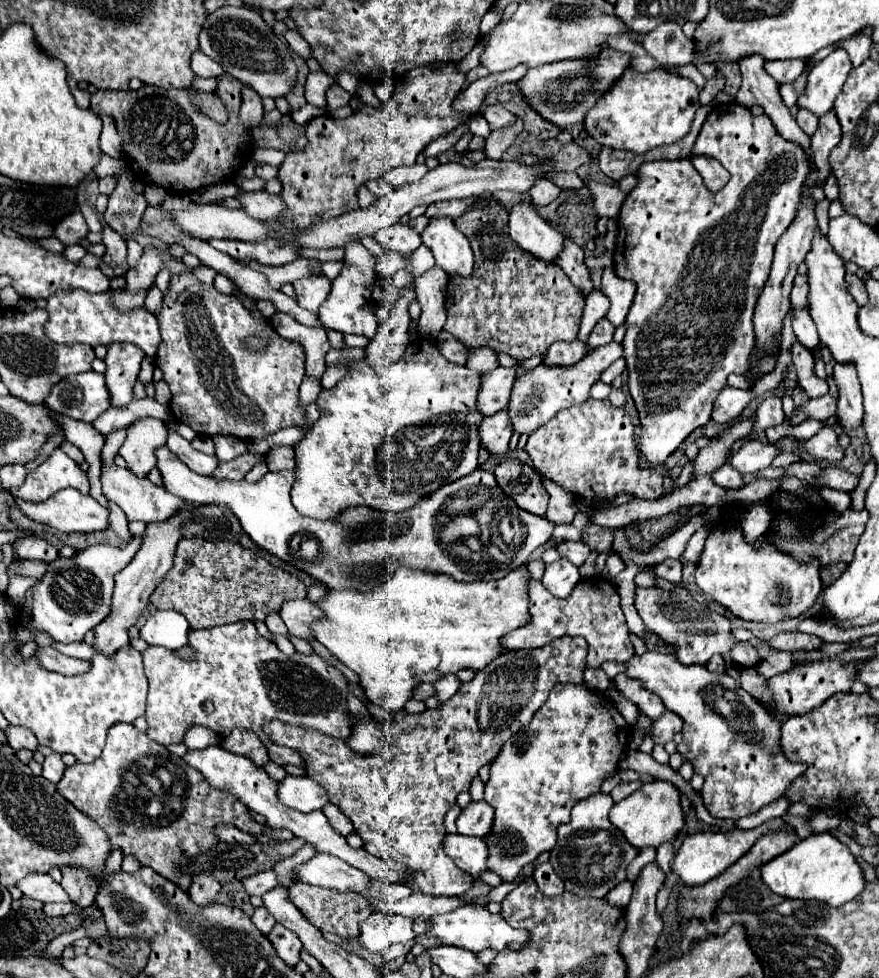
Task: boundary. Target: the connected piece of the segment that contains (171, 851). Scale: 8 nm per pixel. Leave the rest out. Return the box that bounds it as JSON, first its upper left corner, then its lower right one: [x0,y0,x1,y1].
[57,725,265,891]

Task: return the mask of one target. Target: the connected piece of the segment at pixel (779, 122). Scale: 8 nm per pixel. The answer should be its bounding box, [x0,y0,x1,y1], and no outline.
[737,55,813,165]

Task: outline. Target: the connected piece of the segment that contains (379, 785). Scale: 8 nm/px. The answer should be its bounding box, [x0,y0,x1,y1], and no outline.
[263,637,587,895]

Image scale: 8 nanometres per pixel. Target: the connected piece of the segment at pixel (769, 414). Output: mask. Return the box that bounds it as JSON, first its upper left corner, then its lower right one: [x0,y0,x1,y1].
[755,397,785,433]

